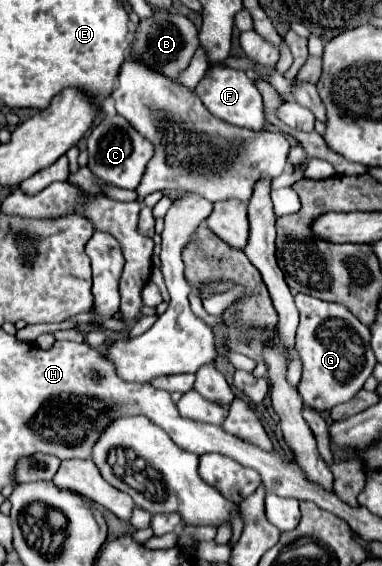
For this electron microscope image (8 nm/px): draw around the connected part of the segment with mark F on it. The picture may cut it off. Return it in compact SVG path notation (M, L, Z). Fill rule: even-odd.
M212 68L196 86L196 94L206 104L206 108L216 114L220 120L252 128L252 130L264 130L264 106L262 96L256 88L256 84L242 72L242 70L230 70L230 68Z

